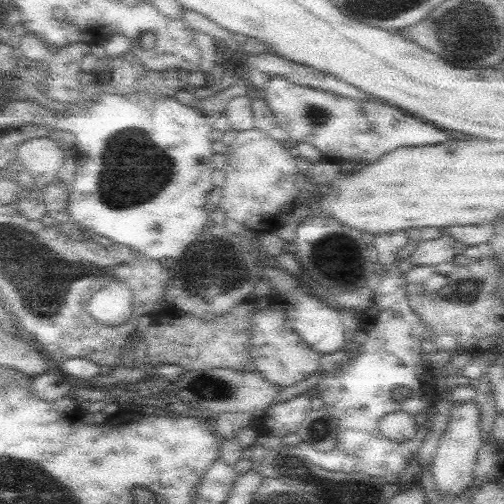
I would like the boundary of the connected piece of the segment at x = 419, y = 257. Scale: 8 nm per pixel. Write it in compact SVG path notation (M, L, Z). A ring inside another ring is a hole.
M449 235L422 241L410 255L412 266L436 266L446 261L452 264L456 255L466 250L466 247Z

